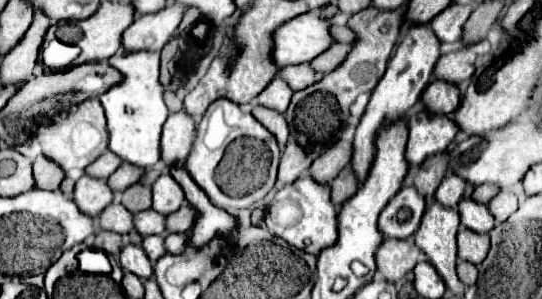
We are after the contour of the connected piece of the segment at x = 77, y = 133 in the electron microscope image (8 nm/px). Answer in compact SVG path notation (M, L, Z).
M87 99L85 103L77 105L67 117L63 117L61 125L53 125L53 123L41 125L37 129L37 135L33 135L31 143L39 143L45 157L59 163L69 177L79 179L85 167L91 165L107 149L107 139L109 135L107 135L105 113L99 99Z

